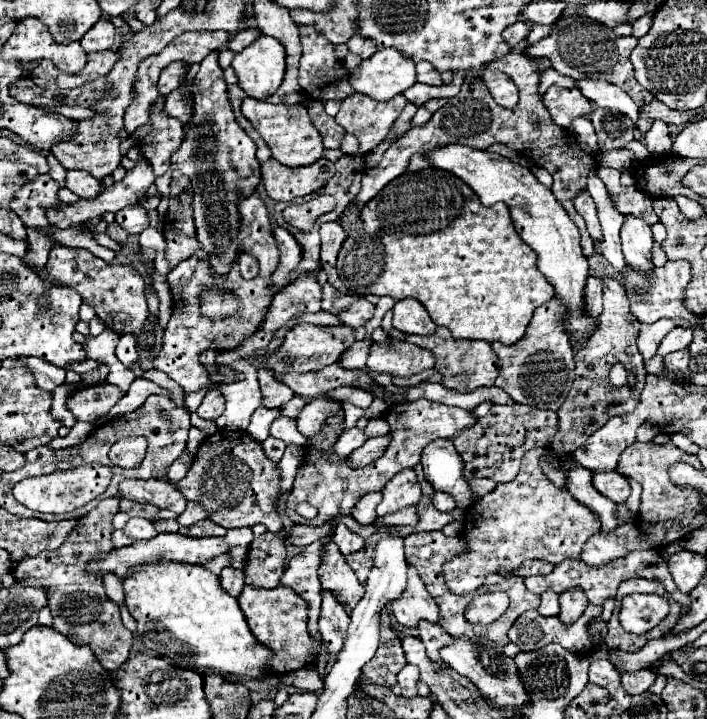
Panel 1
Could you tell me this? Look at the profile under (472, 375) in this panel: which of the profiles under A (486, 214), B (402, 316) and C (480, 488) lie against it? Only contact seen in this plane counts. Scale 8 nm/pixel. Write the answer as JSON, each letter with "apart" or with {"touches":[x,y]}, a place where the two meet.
{"A":{"touches":[462,338]},"B":{"touches":[423,334]},"C":"apart"}

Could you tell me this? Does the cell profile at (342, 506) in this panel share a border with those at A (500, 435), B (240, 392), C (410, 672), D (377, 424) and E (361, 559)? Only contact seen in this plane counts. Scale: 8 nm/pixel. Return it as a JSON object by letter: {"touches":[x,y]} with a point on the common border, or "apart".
{"A":{"touches":[466,428]},"B":"apart","C":"apart","D":{"touches":[387,423]},"E":"apart"}

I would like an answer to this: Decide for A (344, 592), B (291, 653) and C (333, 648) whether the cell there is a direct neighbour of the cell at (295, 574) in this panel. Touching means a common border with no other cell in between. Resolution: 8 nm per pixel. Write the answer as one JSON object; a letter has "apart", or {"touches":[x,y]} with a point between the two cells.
{"A":{"touches":[319,564]},"B":{"touches":[308,608]},"C":{"touches":[319,614]}}

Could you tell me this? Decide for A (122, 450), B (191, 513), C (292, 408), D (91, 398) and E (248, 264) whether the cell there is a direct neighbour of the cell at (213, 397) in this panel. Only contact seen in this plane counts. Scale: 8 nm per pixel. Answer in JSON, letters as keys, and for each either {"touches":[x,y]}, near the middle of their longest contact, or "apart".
{"A":"apart","B":"apart","C":"apart","D":"apart","E":"apart"}

